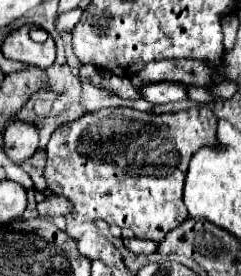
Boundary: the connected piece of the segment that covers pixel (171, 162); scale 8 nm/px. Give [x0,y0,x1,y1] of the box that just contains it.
[45,104,217,242]

